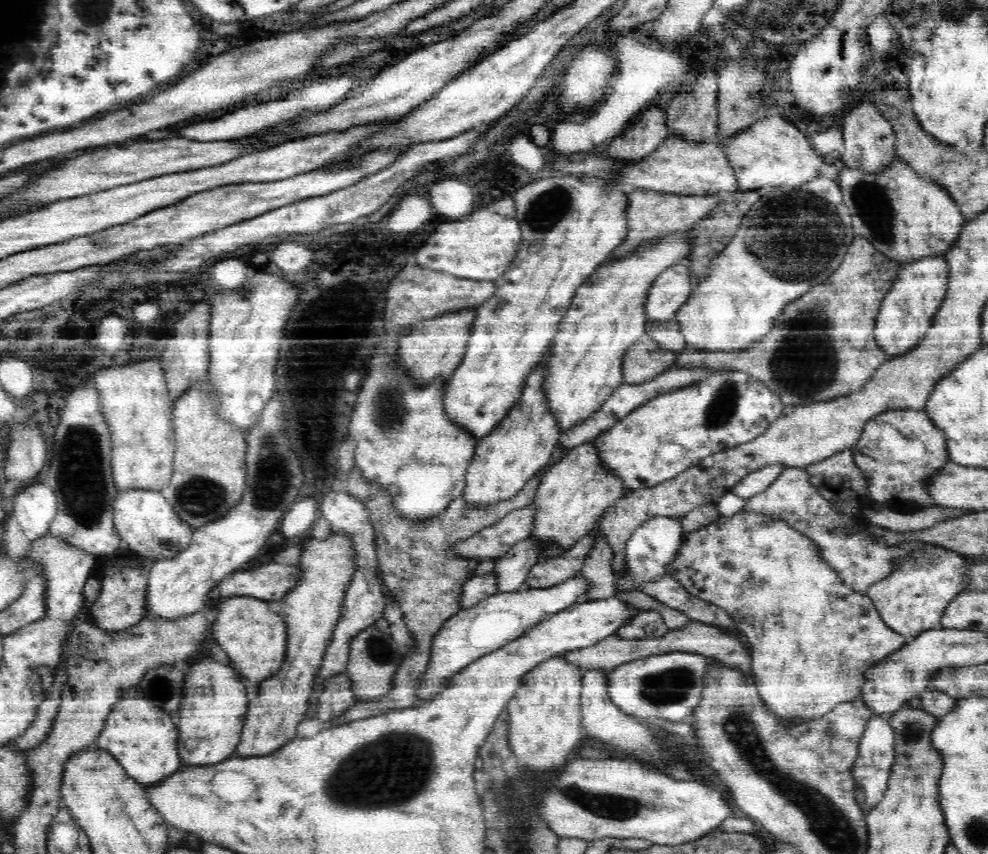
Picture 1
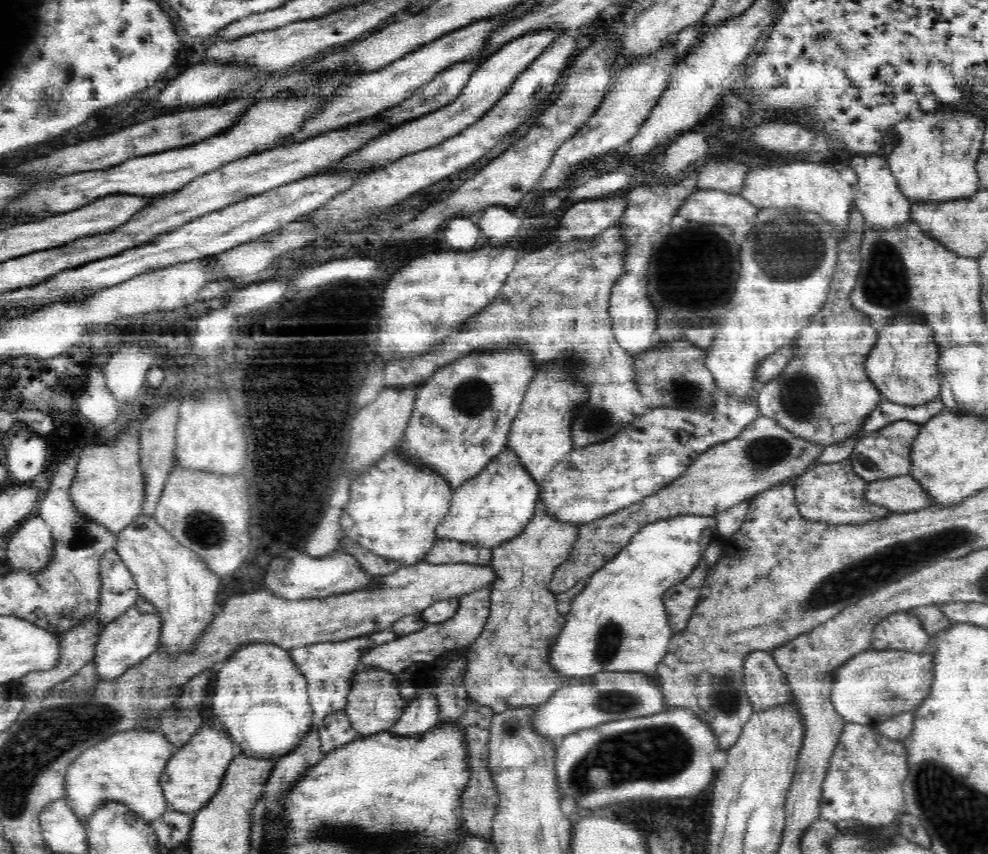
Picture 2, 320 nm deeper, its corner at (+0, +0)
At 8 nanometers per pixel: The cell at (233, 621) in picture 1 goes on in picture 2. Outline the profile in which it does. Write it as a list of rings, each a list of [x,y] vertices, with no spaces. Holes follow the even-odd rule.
[[[270,643],[245,645],[218,664],[216,676],[218,690],[211,697],[212,712],[233,742],[238,744],[241,754],[250,758],[280,759],[300,746],[302,738],[312,730],[315,719],[309,702],[308,681],[286,649]]]

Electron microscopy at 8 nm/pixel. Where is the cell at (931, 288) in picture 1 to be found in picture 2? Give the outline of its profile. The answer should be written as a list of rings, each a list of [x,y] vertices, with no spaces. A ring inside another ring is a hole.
[[[902,312],[891,318],[870,351],[865,371],[884,401],[898,405],[918,405],[939,396],[941,378],[938,372],[938,347],[930,327],[921,323],[917,312]]]

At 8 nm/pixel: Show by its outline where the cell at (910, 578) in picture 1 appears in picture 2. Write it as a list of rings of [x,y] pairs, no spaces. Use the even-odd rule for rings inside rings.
[[[908,610],[899,611],[878,622],[873,630],[871,648],[924,652],[930,639],[930,634],[922,629],[922,622],[917,616],[912,616]]]

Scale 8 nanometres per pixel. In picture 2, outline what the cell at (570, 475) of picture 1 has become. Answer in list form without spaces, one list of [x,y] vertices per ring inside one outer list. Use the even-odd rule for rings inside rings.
[[[537,502],[534,516],[526,528],[513,539],[500,543],[500,546],[491,552],[490,565],[497,580],[490,592],[490,615],[482,634],[465,650],[467,665],[463,683],[470,700],[476,705],[492,709],[494,714],[523,707],[540,707],[566,684],[565,680],[560,678],[559,672],[549,663],[549,649],[554,646],[558,634],[566,626],[565,616],[558,613],[556,596],[549,590],[549,585],[554,570],[568,560],[580,525],[582,524],[562,524]]]

